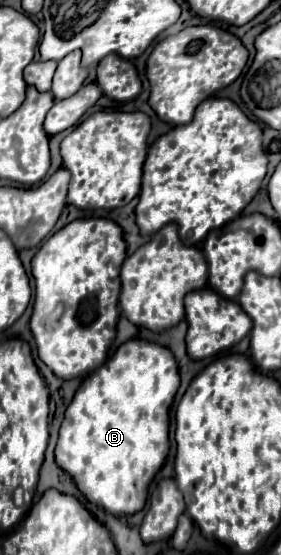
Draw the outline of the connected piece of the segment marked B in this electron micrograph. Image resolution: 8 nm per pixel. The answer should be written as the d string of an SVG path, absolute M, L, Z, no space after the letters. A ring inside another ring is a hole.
M143 339L123 343L111 359L81 383L65 411L55 457L57 465L71 475L79 491L91 503L117 517L133 515L145 507L149 485L169 455L169 409L179 385L179 367L173 351Z

